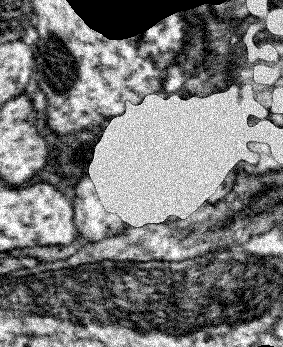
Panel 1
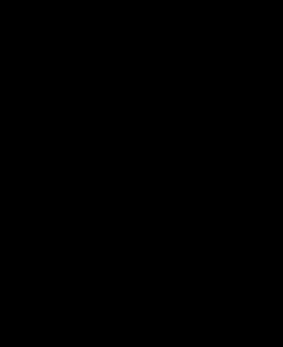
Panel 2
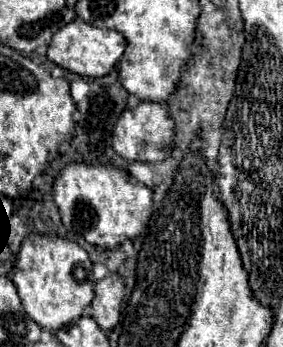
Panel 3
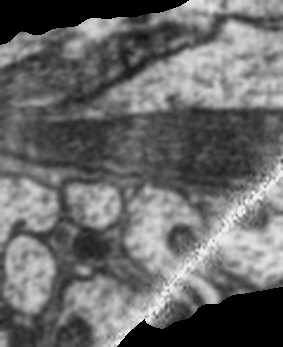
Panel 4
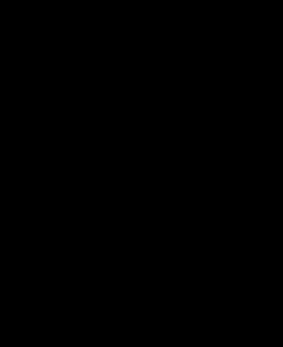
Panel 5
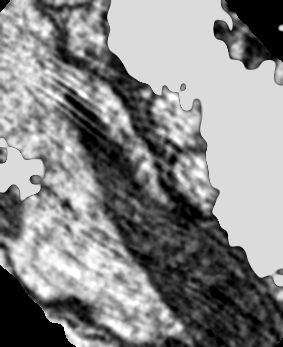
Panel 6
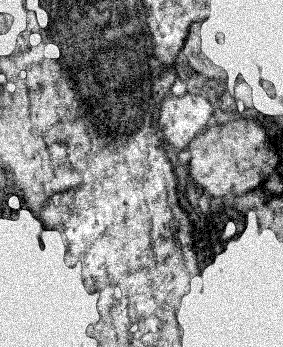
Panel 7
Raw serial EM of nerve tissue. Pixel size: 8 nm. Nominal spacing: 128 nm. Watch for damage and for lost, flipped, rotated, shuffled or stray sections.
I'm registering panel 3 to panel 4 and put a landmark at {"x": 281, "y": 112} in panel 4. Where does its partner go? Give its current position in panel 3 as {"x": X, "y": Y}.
{"x": 172, "y": 337}

